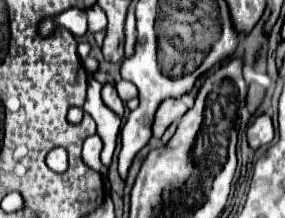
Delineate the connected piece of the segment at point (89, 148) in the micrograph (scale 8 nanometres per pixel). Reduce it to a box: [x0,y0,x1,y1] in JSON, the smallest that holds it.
[83,134,107,174]

